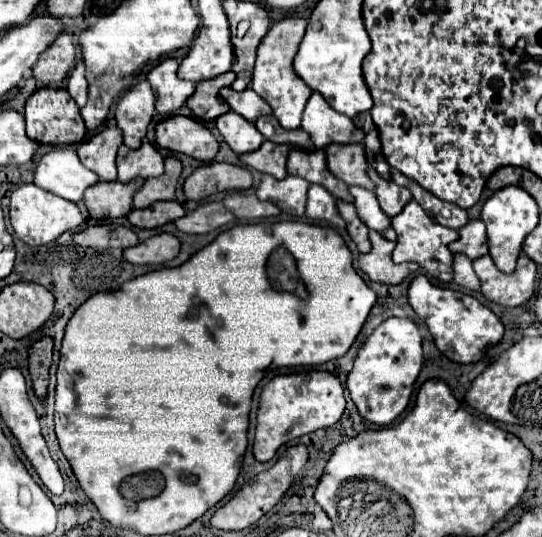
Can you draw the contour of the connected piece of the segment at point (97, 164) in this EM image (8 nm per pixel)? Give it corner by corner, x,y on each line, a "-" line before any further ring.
104,128
76,146
82,164
96,172
100,180
116,180
116,152
122,146
122,132
118,128

